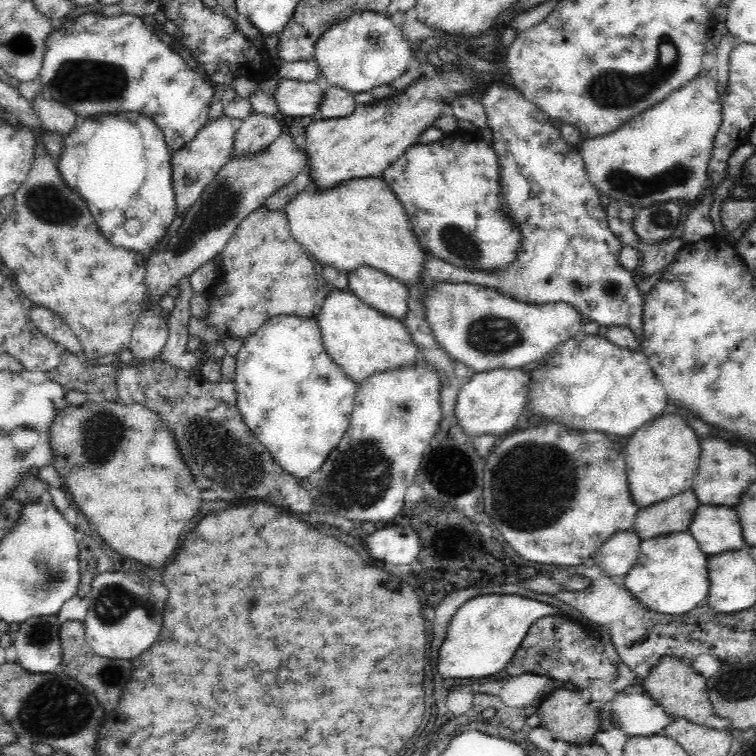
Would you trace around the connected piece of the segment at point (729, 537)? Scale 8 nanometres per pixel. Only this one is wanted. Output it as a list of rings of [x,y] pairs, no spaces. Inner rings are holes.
[[[699,505],[688,532],[707,555],[738,550],[745,545],[737,511],[727,506]]]

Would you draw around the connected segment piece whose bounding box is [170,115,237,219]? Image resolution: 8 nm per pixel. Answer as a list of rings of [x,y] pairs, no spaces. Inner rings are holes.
[[[226,115],[204,125],[180,150],[173,151],[170,156],[172,182],[177,202],[176,214],[184,218],[187,212],[202,198],[204,189],[217,177],[227,163],[234,142],[234,126],[237,123]]]

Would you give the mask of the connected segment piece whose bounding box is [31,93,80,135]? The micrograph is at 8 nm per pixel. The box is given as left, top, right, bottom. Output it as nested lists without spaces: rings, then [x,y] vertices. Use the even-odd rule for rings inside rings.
[[[45,93],[34,98],[31,105],[39,120],[42,121],[43,128],[47,131],[69,135],[80,120],[70,107],[47,97]]]

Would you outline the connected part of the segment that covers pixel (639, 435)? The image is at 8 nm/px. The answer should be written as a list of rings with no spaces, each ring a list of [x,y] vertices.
[[[666,414],[642,426],[638,432],[634,432],[634,436],[630,436],[626,450],[630,494],[639,509],[687,491],[692,486],[700,460],[700,442],[694,430],[680,416]]]

